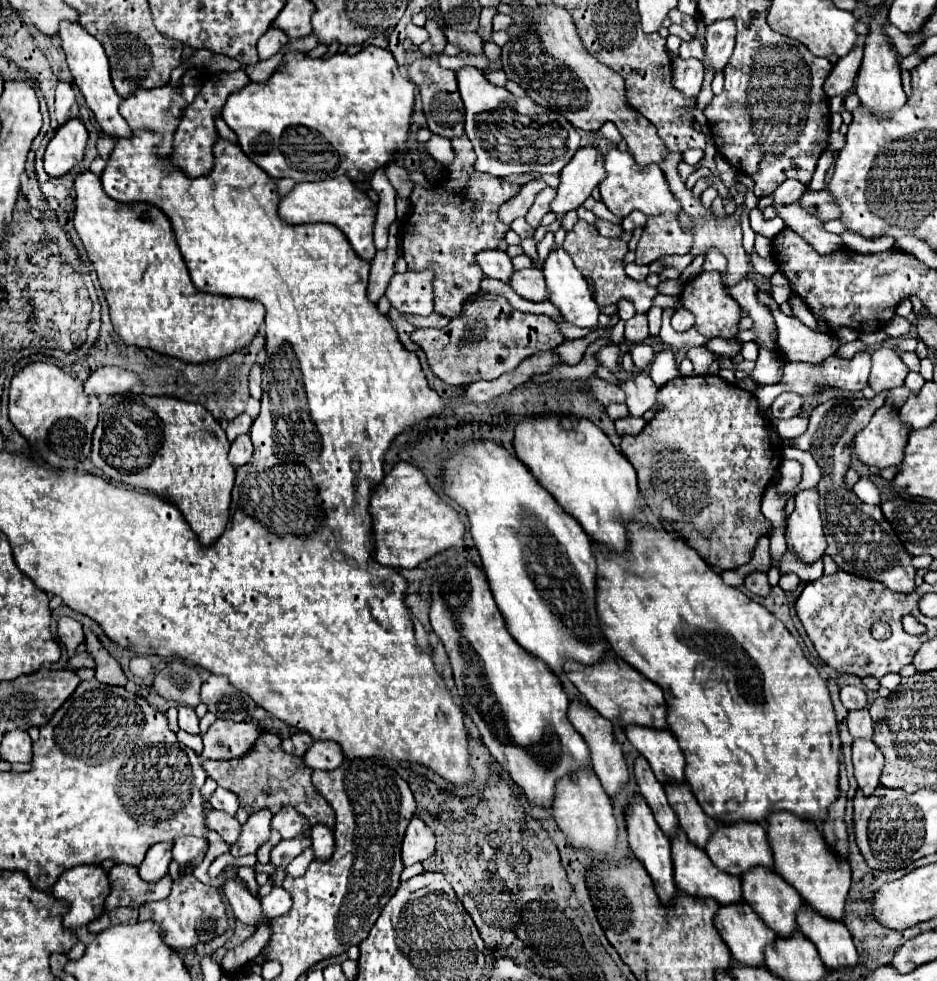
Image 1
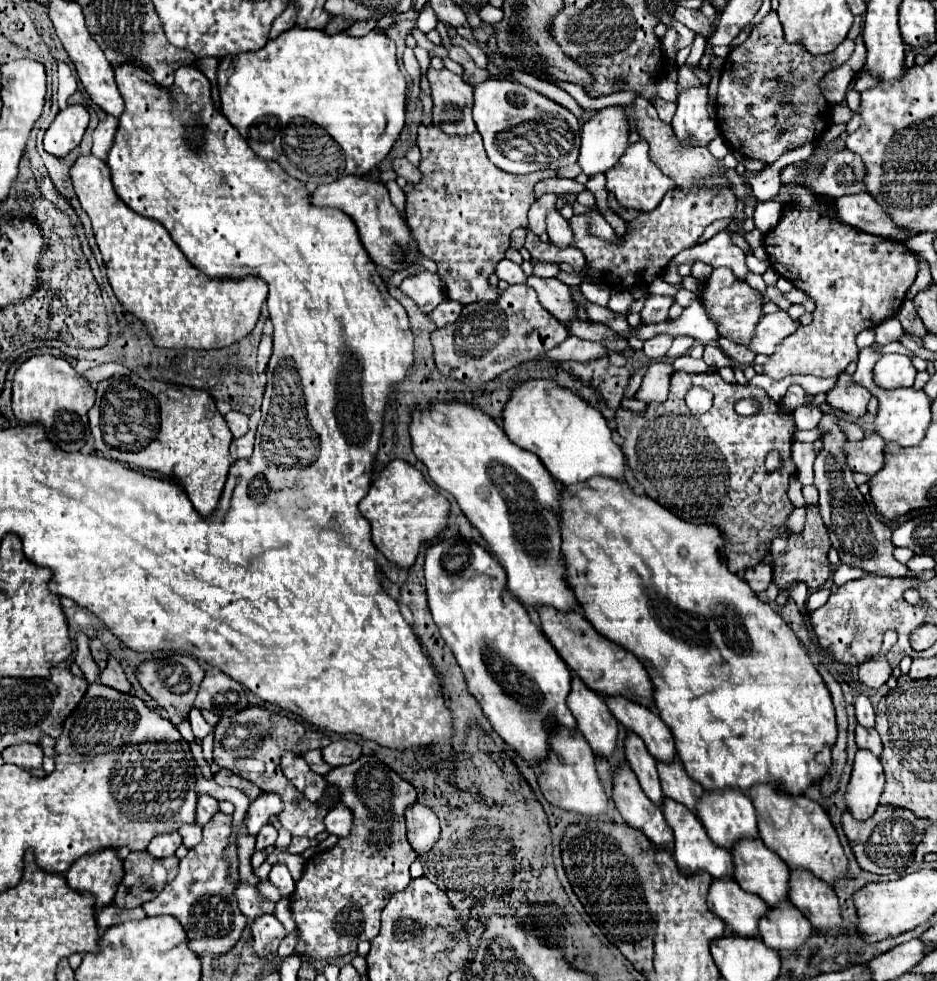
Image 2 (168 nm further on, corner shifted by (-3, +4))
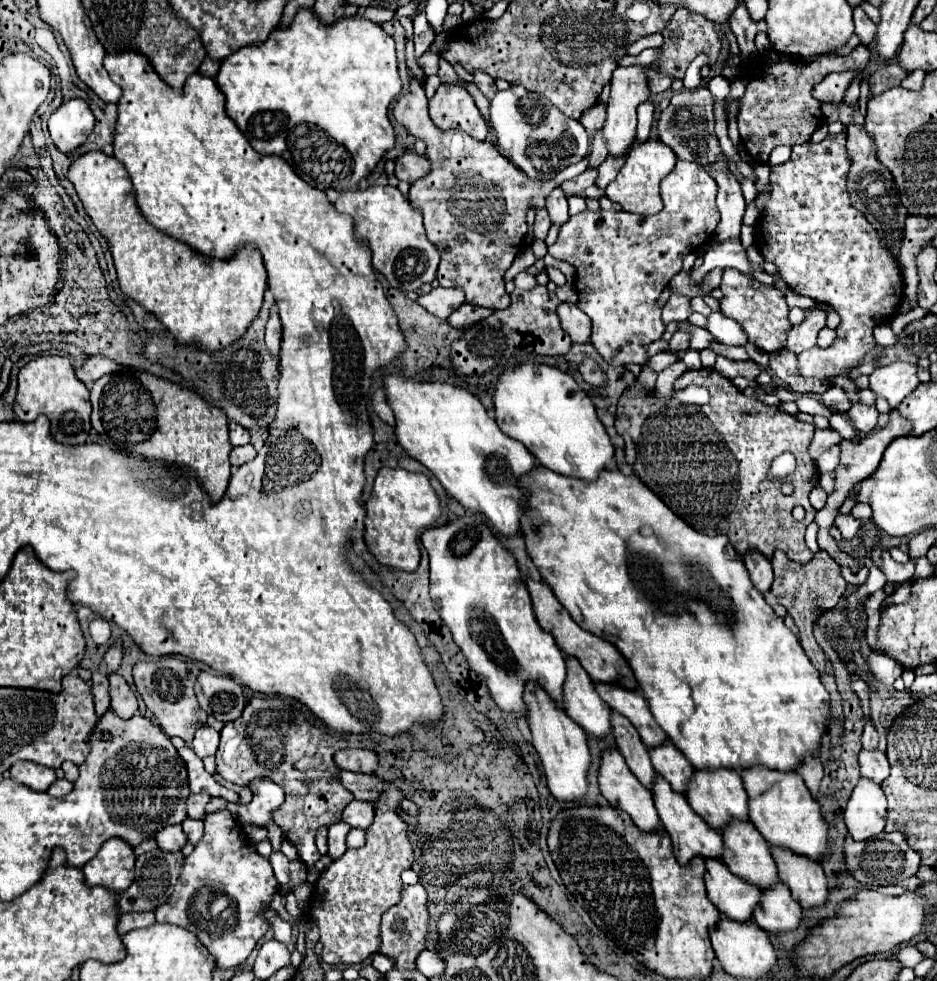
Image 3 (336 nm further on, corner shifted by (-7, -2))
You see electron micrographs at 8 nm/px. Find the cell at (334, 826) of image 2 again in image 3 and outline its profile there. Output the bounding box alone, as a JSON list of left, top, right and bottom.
[343,800,373,830]

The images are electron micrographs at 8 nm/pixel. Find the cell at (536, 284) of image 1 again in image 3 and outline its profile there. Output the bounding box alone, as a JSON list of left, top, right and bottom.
[557,302,591,342]

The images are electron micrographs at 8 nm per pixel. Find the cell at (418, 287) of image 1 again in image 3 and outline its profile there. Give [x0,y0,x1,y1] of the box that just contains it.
[417,288,463,320]

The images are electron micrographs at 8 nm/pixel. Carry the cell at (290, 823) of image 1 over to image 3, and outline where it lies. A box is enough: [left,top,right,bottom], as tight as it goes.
[215,698,353,866]

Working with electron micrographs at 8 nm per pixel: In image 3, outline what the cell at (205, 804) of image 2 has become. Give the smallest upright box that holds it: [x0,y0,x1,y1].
[187,792,211,820]

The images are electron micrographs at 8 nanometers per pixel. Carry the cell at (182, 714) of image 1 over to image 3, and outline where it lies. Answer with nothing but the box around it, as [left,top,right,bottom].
[193,726,219,758]

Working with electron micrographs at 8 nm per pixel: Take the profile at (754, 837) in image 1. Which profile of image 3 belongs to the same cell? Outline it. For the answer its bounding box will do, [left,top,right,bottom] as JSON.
[687,770,749,832]

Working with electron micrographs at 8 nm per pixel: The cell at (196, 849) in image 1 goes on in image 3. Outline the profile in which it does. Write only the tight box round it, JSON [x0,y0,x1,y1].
[181,818,203,846]

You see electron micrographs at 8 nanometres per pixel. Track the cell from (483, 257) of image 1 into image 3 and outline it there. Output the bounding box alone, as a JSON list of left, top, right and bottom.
[513,272,537,290]

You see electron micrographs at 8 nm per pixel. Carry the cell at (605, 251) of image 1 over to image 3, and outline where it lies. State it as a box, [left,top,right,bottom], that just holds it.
[691,240,753,286]

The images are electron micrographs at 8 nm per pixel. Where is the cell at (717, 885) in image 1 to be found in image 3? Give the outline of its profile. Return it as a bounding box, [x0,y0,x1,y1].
[653,776,723,864]

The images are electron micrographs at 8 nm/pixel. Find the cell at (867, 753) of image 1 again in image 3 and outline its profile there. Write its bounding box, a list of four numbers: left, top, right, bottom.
[845,778,887,840]

